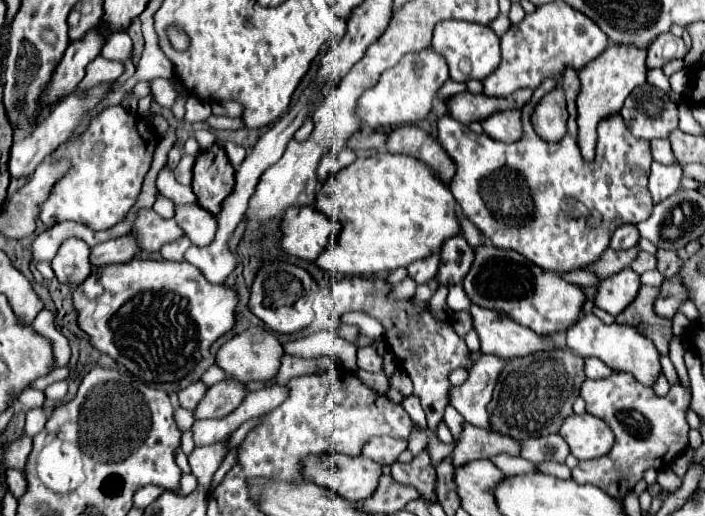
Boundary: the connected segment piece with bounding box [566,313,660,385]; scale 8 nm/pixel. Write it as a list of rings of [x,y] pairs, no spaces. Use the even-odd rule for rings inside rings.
[[[594,313],[582,315],[572,327],[568,327],[566,343],[568,343],[568,349],[574,351],[576,355],[580,355],[584,359],[598,357],[614,371],[632,373],[644,385],[652,385],[656,375],[660,373],[660,361],[658,361],[660,353],[656,351],[656,347],[650,339],[646,339],[644,335],[640,335],[636,329],[632,329],[628,325],[616,325],[616,323],[606,325]]]

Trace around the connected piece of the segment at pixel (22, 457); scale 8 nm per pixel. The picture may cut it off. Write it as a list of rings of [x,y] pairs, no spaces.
[[[24,433],[14,443],[8,445],[3,457],[5,468],[15,468],[24,471],[24,465],[26,465],[26,459],[28,459],[30,449],[32,449],[32,437]]]

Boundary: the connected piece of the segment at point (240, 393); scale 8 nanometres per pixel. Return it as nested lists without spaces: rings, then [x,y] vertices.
[[[228,377],[216,385],[212,385],[204,399],[196,405],[196,411],[194,411],[194,417],[196,419],[220,419],[220,417],[226,417],[230,415],[242,401],[244,397],[248,395],[246,391],[246,385]]]

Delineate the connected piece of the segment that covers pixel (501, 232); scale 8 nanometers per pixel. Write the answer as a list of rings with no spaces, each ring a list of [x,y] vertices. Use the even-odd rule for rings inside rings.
[[[564,67],[562,87],[566,93],[570,117],[568,133],[560,143],[542,141],[534,133],[530,119],[522,119],[524,133],[516,143],[500,143],[490,139],[486,133],[476,135],[466,125],[448,115],[438,121],[438,141],[456,163],[456,175],[450,183],[450,191],[464,217],[470,219],[492,245],[518,251],[538,267],[558,275],[592,265],[608,249],[610,235],[618,225],[640,223],[648,219],[654,205],[648,191],[648,167],[652,165],[652,151],[648,151],[648,141],[636,139],[616,113],[598,123],[596,157],[594,161],[584,161],[576,139],[576,97],[580,93],[580,81],[574,67]]]

